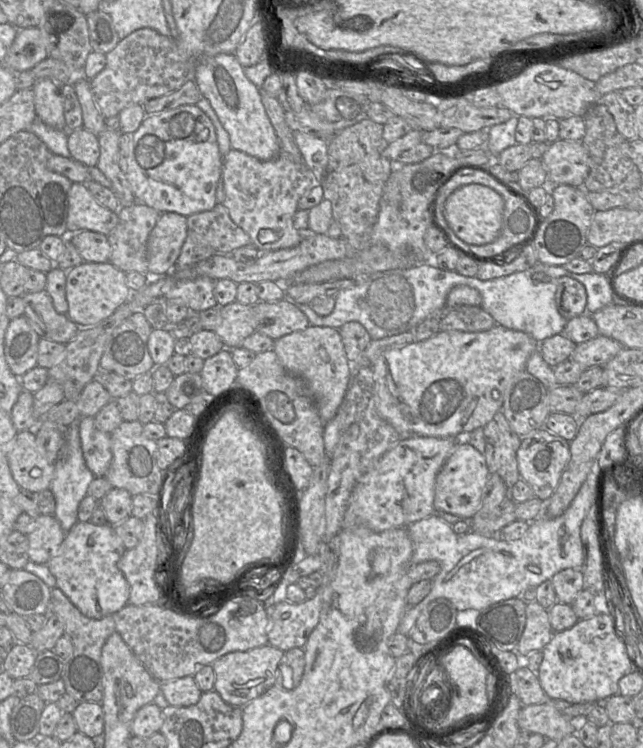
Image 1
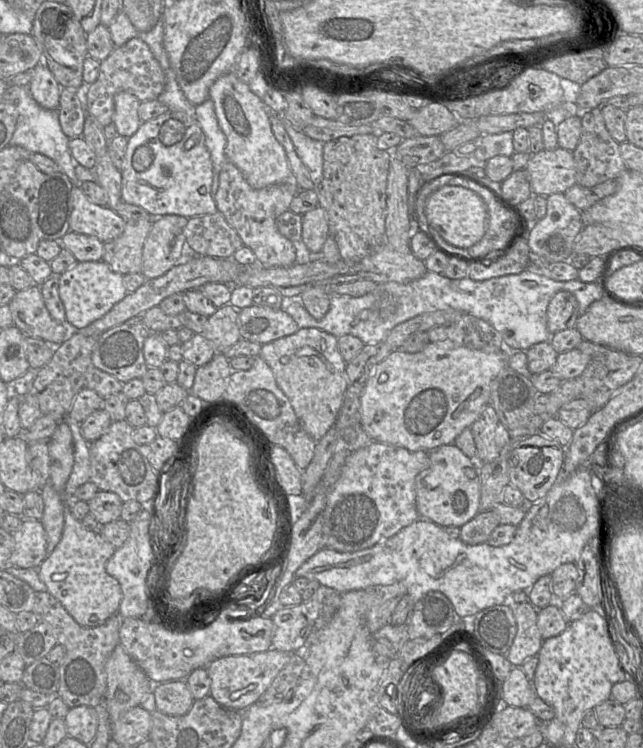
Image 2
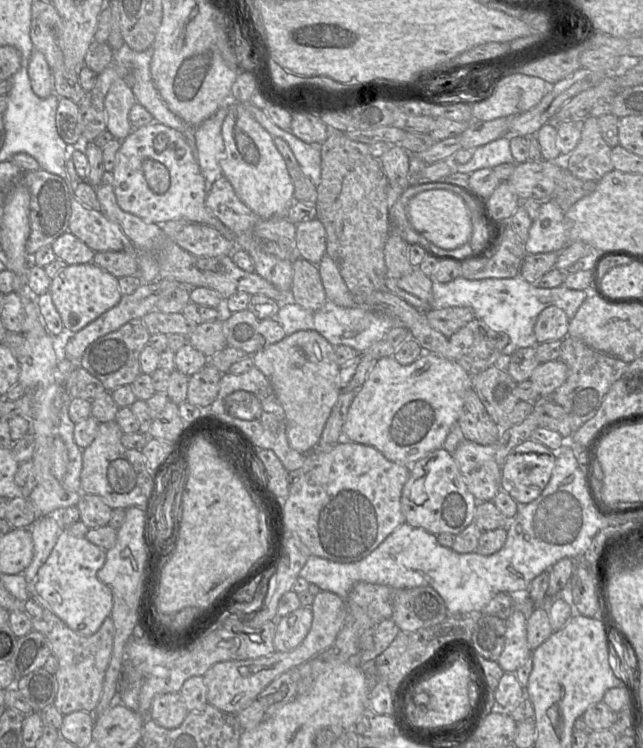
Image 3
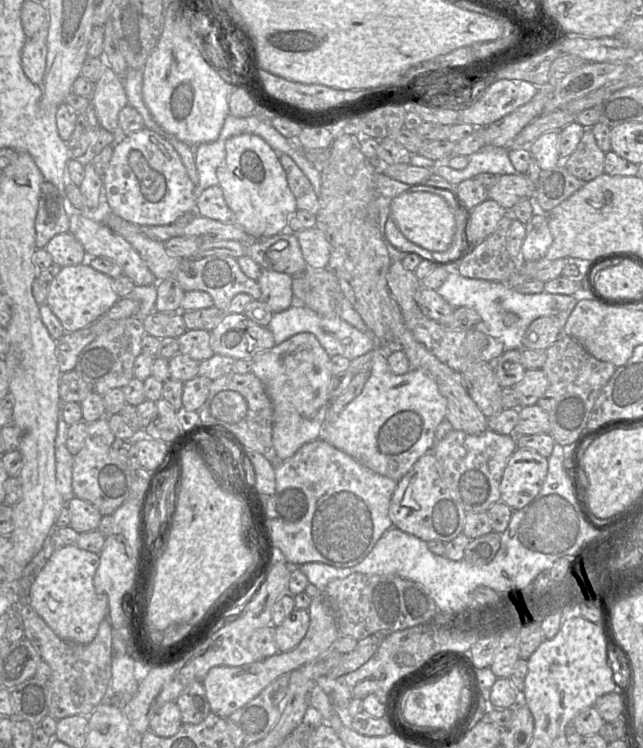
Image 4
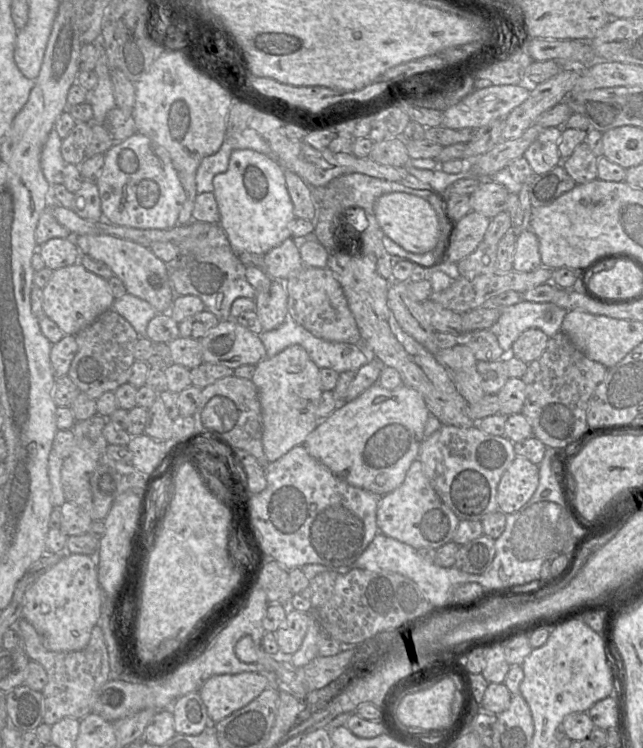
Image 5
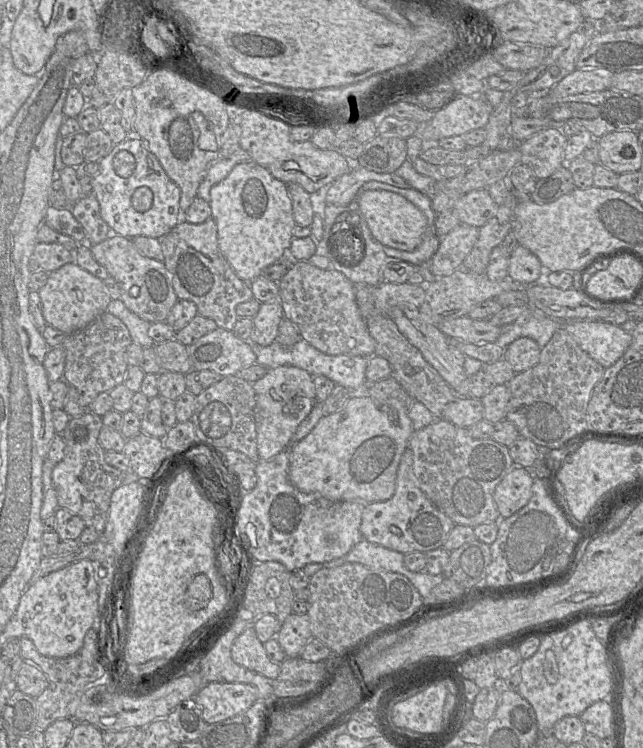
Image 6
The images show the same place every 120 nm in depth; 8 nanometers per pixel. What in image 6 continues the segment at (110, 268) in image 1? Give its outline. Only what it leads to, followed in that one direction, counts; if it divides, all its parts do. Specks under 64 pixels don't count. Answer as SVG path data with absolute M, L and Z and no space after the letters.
M71 261L48 274L45 284L37 291L41 299L42 314L48 325L65 335L82 330L106 311L112 300L103 281Z

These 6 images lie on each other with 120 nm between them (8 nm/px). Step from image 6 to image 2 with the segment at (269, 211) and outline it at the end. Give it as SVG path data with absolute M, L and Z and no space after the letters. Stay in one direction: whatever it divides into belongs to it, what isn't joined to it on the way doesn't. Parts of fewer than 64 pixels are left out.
M230 71L213 83L209 98L214 102L219 126L227 139L226 158L242 172L253 188L261 189L293 180L286 152L273 134L269 109L263 99L251 91L248 84L240 81Z

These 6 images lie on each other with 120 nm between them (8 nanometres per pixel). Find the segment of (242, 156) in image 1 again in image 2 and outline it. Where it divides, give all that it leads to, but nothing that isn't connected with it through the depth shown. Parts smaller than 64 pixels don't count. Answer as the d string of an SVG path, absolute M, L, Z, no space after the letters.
M227 160L220 172L219 187L214 199L217 210L235 229L244 246L253 251L261 266L266 268L290 267L297 263L297 248L278 231L276 220L278 216L289 210L298 192L299 188L293 180L255 189L246 181L242 172Z

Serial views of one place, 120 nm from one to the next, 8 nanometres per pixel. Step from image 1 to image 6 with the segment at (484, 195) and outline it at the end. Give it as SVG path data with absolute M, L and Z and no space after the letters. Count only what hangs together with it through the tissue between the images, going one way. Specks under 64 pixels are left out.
M367 190L359 196L359 208L372 235L383 246L411 252L422 242L427 219L416 205L402 195L386 190Z

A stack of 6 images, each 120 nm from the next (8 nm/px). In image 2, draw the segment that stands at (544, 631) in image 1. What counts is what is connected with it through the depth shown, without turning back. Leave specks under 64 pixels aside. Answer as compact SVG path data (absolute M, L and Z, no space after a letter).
M522 602L513 607L517 624L517 633L506 654L513 667L537 655L543 643L543 638L537 626L538 609L530 602Z

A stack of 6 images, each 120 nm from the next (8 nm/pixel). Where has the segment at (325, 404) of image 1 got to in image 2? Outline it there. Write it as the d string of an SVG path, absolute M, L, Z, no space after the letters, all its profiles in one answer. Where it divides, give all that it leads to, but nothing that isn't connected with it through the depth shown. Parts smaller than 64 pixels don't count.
M299 328L294 334L262 345L259 356L271 368L303 429L319 441L335 425L350 384L346 376L347 362L339 351L338 338L318 328Z

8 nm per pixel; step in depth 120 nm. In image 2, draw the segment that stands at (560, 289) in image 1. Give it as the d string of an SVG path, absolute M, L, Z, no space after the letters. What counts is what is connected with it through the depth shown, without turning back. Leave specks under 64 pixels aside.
M569 291L557 292L547 308L547 327L551 335L574 328L578 318L579 304L576 297Z

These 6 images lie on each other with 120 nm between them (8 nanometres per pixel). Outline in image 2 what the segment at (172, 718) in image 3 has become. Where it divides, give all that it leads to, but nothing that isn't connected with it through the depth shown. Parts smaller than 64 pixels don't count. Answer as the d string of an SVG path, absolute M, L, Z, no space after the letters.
M175 680L154 684L153 694L156 710L171 716L187 713L194 701L186 680Z

